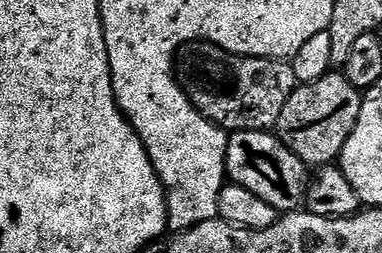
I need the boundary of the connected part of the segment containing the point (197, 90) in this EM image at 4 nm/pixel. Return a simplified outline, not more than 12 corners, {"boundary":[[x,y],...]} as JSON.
{"boundary":[[187,43],[172,70],[227,133],[273,132],[293,62]]}

